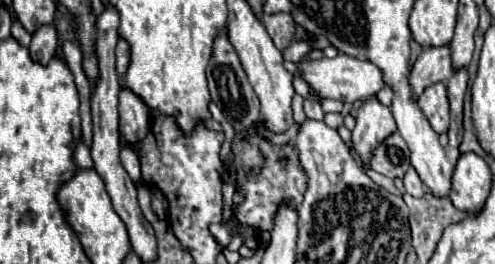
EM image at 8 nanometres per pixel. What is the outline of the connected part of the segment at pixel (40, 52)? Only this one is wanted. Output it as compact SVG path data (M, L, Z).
M41 25L33 33L33 39L31 39L31 45L29 45L31 57L37 63L45 65L55 55L55 49L57 49L57 29L55 29L55 25Z

